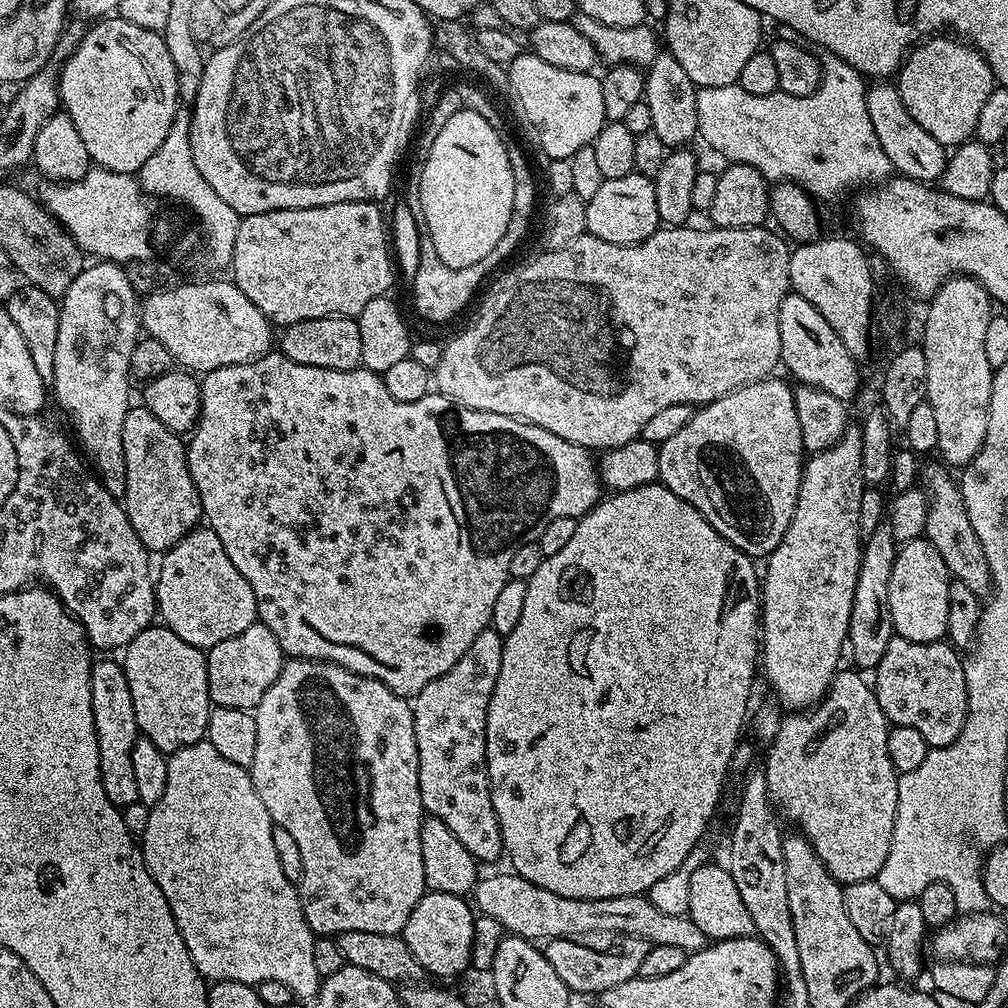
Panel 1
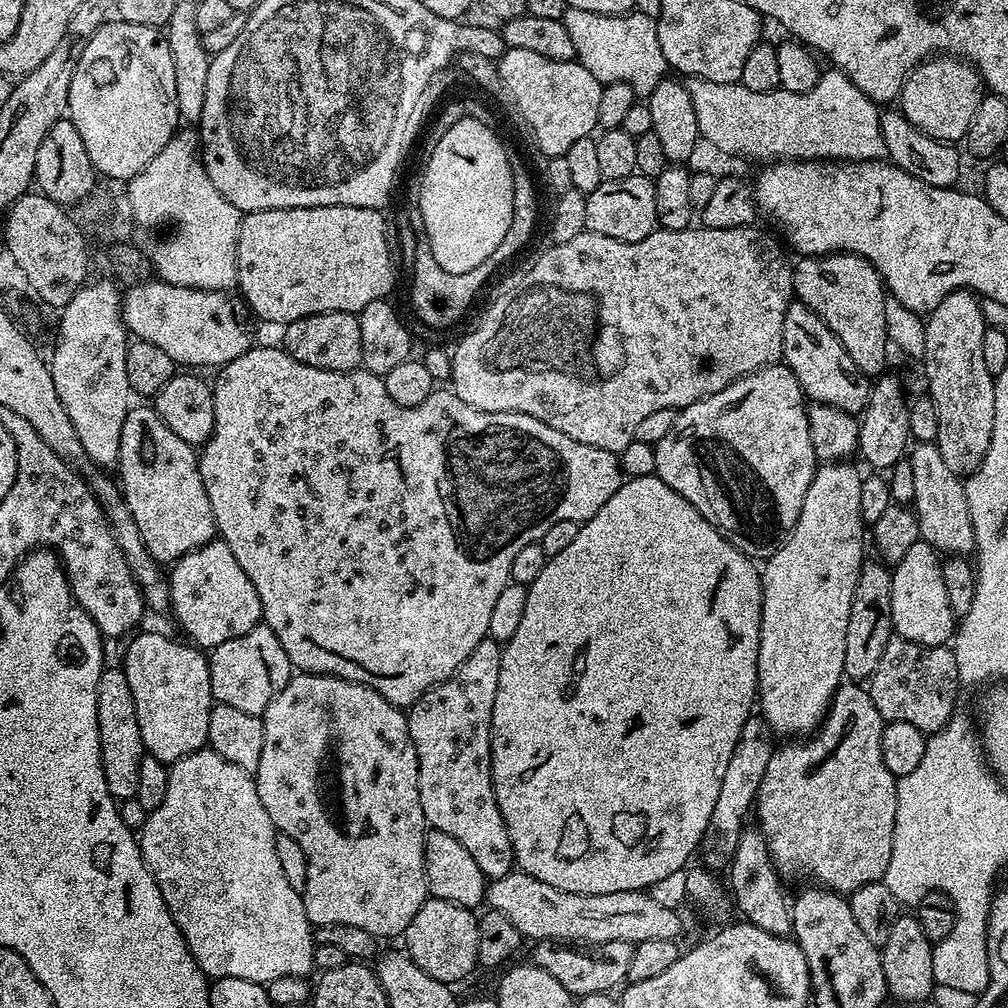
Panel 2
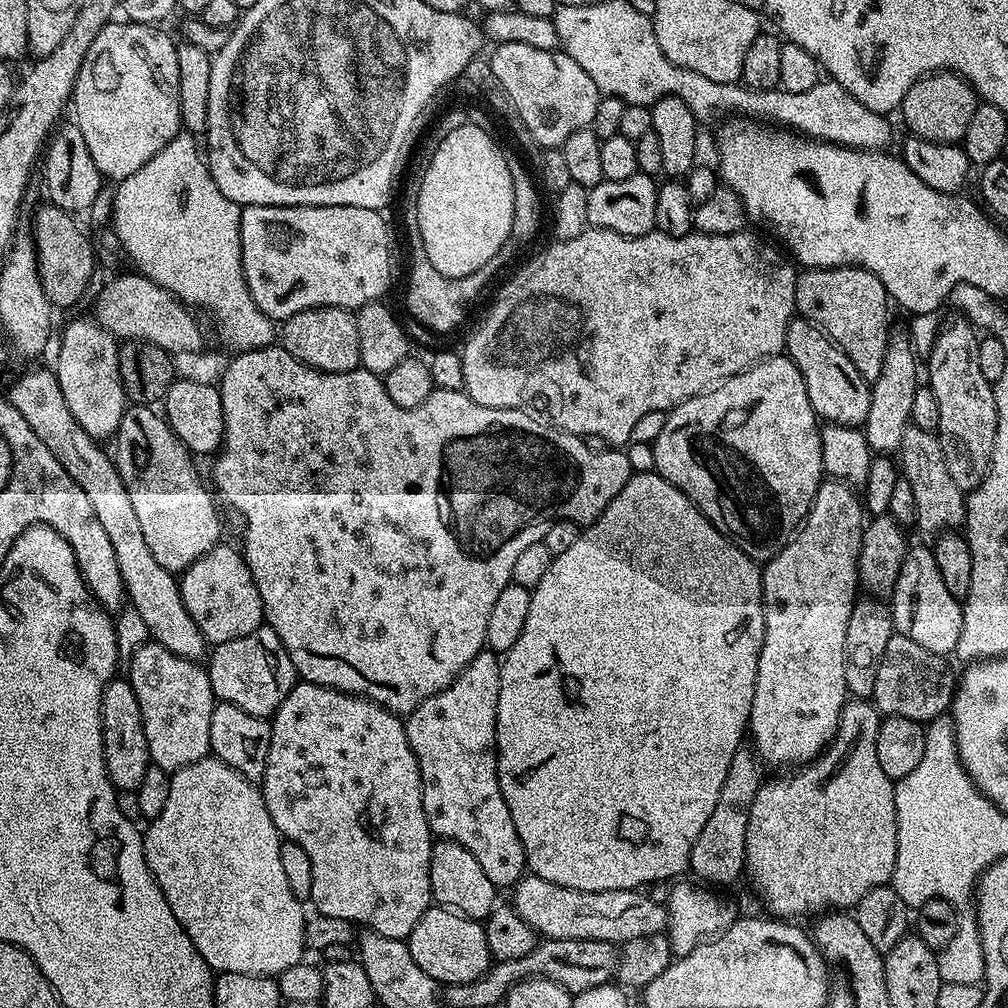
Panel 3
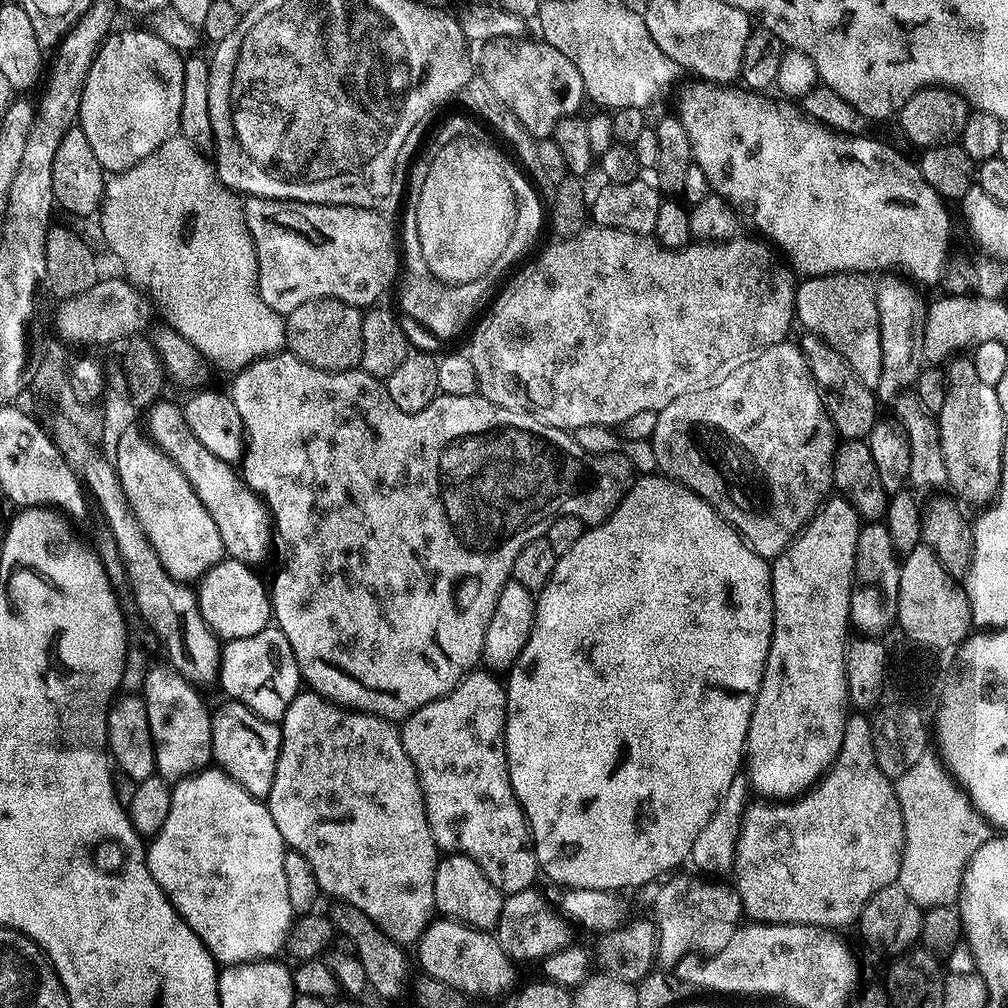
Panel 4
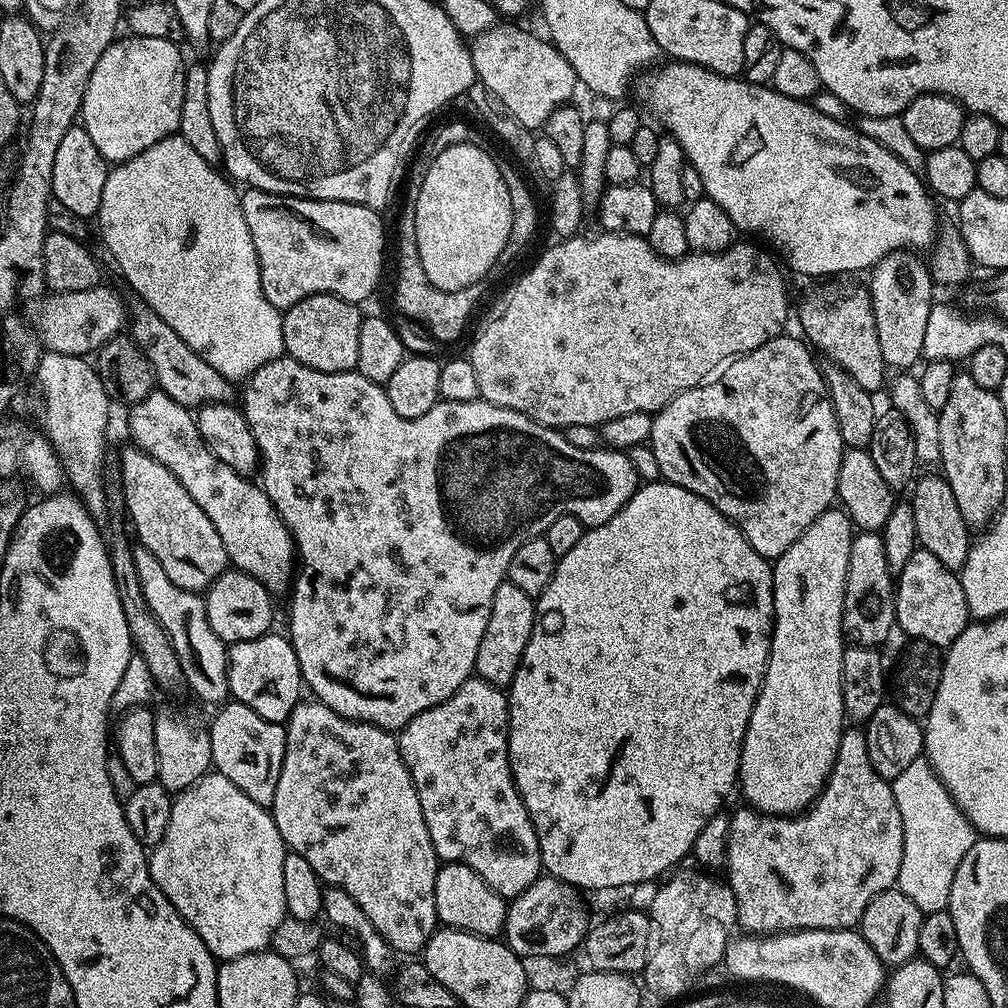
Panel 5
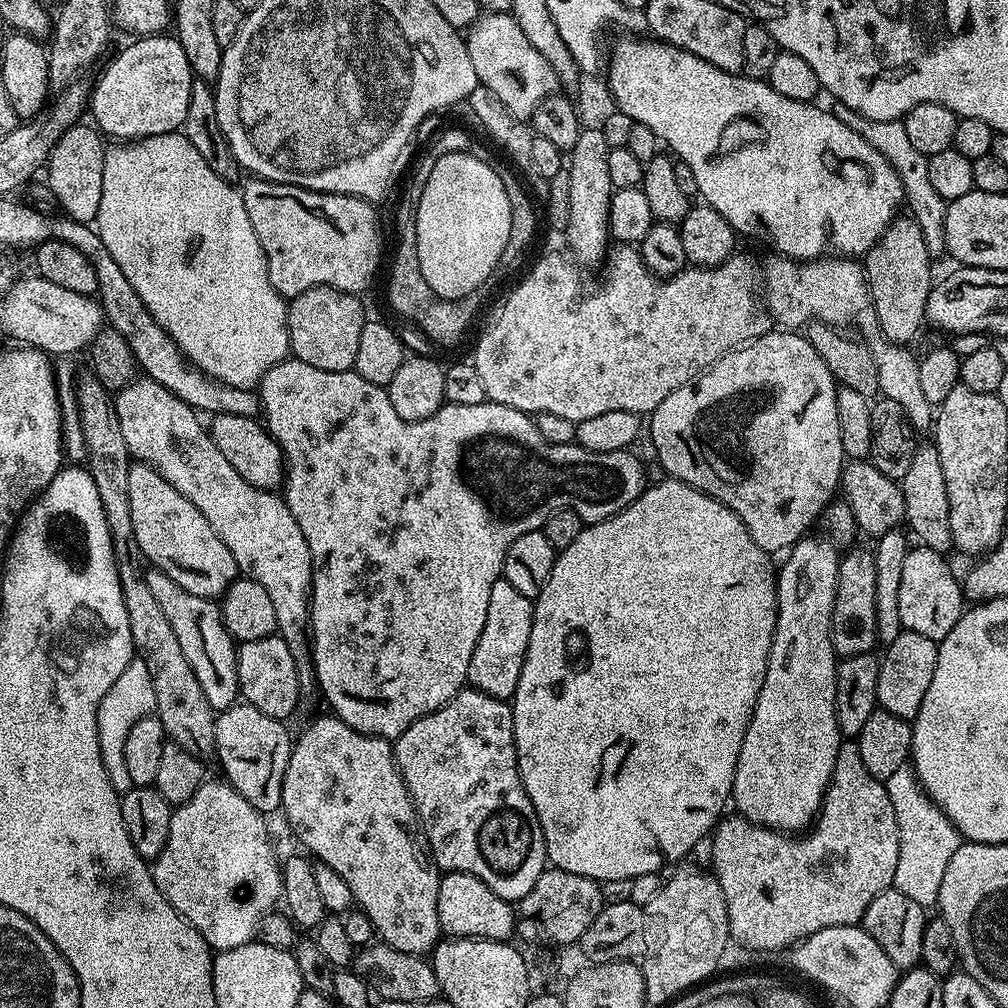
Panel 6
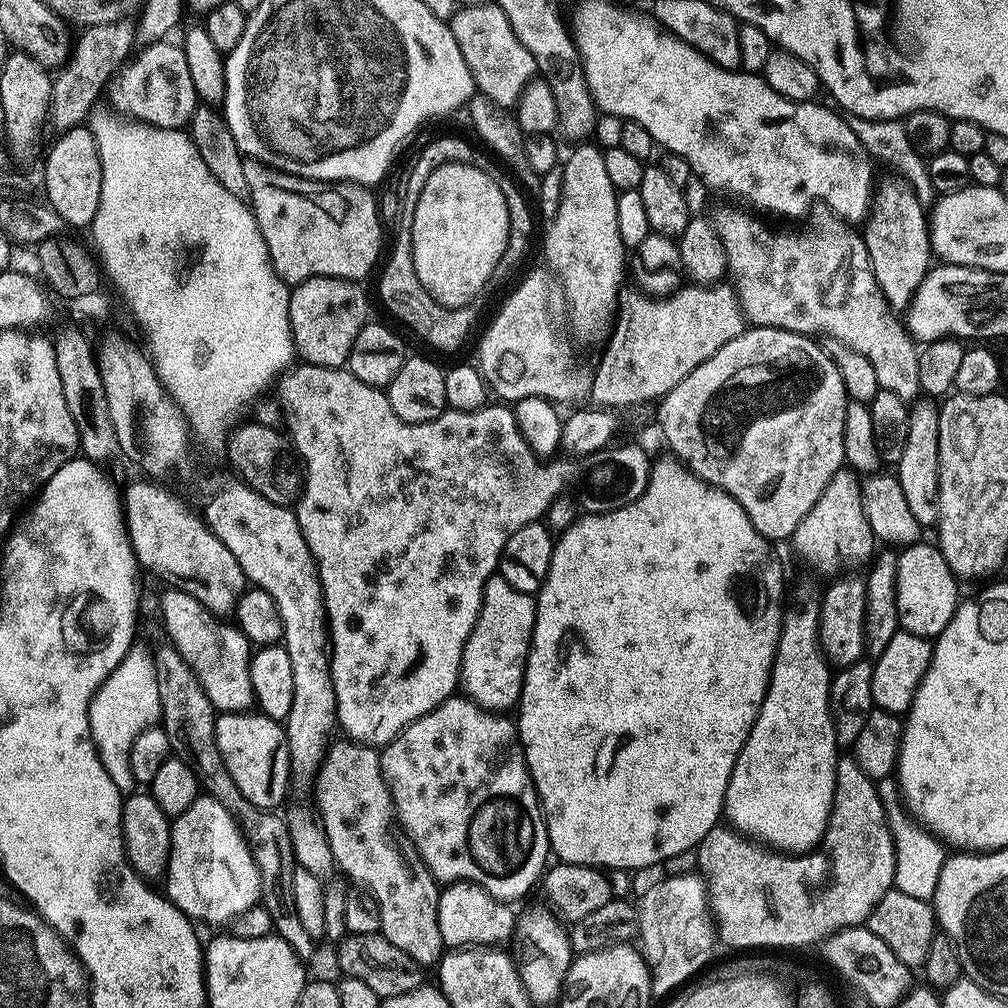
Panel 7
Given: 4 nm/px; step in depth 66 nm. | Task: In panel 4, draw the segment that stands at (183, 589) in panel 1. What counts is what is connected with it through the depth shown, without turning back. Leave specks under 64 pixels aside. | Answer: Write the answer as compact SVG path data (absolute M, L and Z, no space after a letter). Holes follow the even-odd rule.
M225 558L200 577L195 589L196 601L206 626L210 626L210 630L221 641L250 638L250 634L258 634L273 623L272 597L265 581L264 584L260 581L256 571L251 564Z

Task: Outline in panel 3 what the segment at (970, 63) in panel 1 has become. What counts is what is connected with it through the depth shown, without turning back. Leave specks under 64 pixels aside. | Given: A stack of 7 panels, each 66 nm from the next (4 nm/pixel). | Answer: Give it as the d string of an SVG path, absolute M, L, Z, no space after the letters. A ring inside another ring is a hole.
M945 70L922 76L918 82L914 82L914 86L906 90L906 98L902 98L898 112L904 115L904 124L911 135L939 144L954 144L963 141L977 103L978 97L971 84L963 76Z

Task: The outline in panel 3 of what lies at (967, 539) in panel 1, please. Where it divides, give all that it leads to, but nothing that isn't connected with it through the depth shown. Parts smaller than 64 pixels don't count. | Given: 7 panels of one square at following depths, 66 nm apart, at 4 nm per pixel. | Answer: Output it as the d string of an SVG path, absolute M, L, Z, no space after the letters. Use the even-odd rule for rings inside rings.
M910 426L902 434L898 460L902 465L902 479L910 482L914 490L915 527L931 534L959 529L966 520L966 492L958 486L958 482L954 482L954 478L950 478L950 470L946 470L939 435Z

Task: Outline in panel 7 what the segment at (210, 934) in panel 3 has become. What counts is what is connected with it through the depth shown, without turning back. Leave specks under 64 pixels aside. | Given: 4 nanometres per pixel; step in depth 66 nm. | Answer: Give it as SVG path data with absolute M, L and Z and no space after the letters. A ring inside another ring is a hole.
M201 794L171 825L170 854L162 883L175 908L201 925L224 924L261 903L260 870L248 837L229 808L215 797Z

